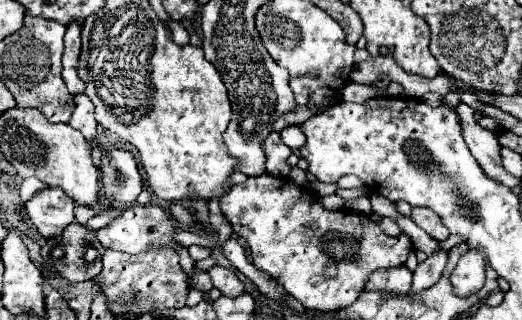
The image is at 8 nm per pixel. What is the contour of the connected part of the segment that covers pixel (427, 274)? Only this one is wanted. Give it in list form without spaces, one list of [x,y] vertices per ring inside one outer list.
[[[438,248],[432,256],[428,256],[424,262],[420,262],[414,270],[414,284],[412,284],[410,292],[416,294],[416,292],[422,292],[422,290],[434,286],[444,272],[446,260],[448,260],[448,252]]]

